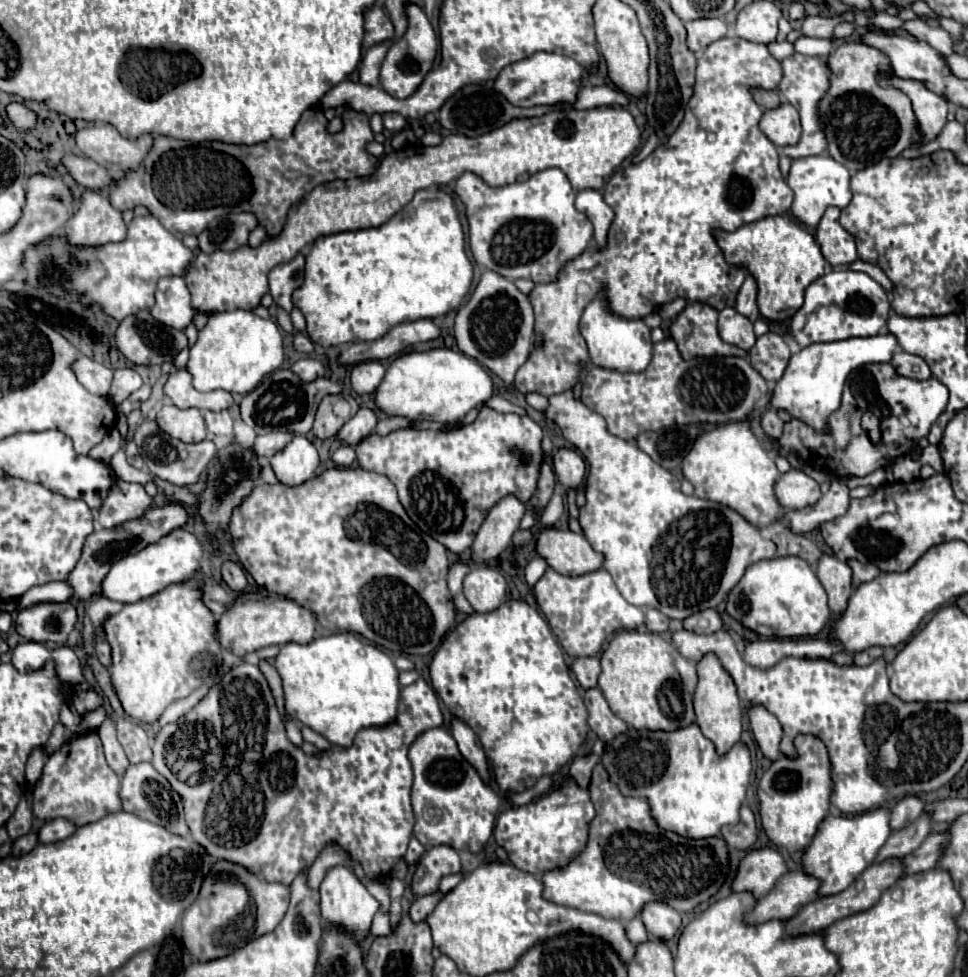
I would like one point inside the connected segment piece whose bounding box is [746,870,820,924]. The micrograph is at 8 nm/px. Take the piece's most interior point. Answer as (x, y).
(795, 889)

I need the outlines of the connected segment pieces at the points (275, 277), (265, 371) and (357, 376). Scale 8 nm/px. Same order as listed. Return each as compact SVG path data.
M298 254L286 264L278 264L268 274L270 294L278 306L286 312L292 310L292 292L298 290L304 282L304 256Z
M248 310L212 314L208 324L198 332L196 344L190 348L188 370L196 390L228 390L232 394L248 394L262 378L276 372L284 362L282 334L272 320L264 320Z
M376 360L370 362L360 362L354 366L354 374L350 372L350 384L354 388L354 392L358 394L366 394L366 392L374 392L382 378L384 378L384 366Z

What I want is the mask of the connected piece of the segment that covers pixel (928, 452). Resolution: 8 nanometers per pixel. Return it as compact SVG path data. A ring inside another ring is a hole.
M926 446L922 450L922 458L920 458L924 464L930 464L936 472L942 472L942 458L940 458L940 452L938 452L938 446Z

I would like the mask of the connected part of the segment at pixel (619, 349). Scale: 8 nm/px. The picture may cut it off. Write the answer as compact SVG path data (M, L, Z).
M598 294L584 310L580 320L580 332L588 344L590 362L600 368L618 372L644 372L652 360L652 340L650 328L642 320L626 320L614 316L608 310L604 294Z

